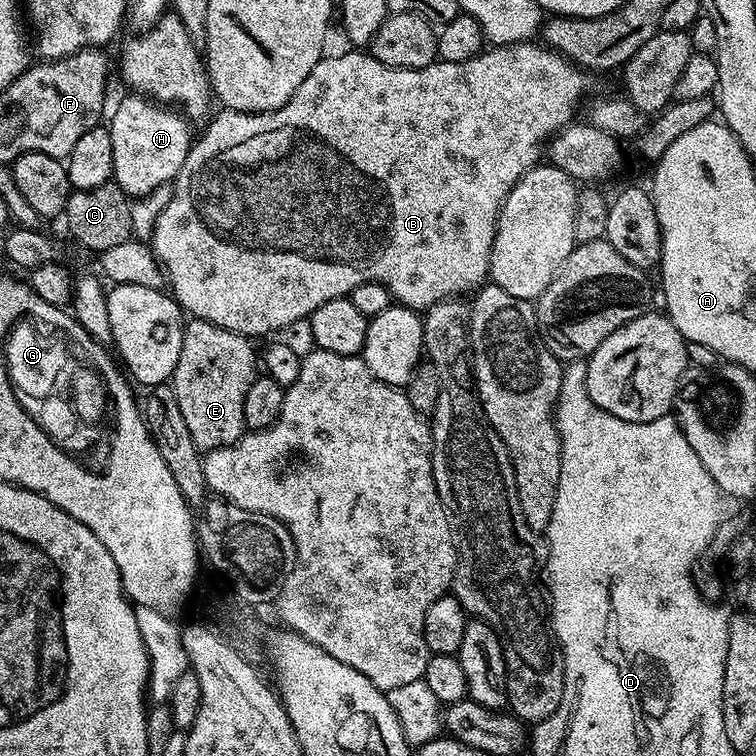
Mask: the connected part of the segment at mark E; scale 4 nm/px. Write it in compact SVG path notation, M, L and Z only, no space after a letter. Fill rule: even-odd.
M192 318L185 323L182 351L178 354L178 366L174 366L170 383L178 398L182 418L186 418L186 430L190 430L190 438L194 438L197 448L211 450L230 446L245 435L242 406L246 406L246 390L250 390L258 375L258 352L257 349L256 352L252 349L252 344L249 337L226 330L222 326L214 326L205 320Z

